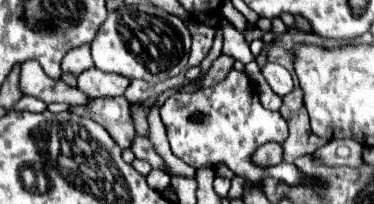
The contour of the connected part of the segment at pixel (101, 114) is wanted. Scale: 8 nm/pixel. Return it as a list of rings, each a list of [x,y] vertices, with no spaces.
[[[125,96],[93,98],[87,104],[69,106],[69,108],[77,116],[99,122],[103,128],[107,128],[107,132],[123,150],[129,148],[129,136],[133,136],[135,128],[133,128],[133,118],[131,118],[131,106]]]

